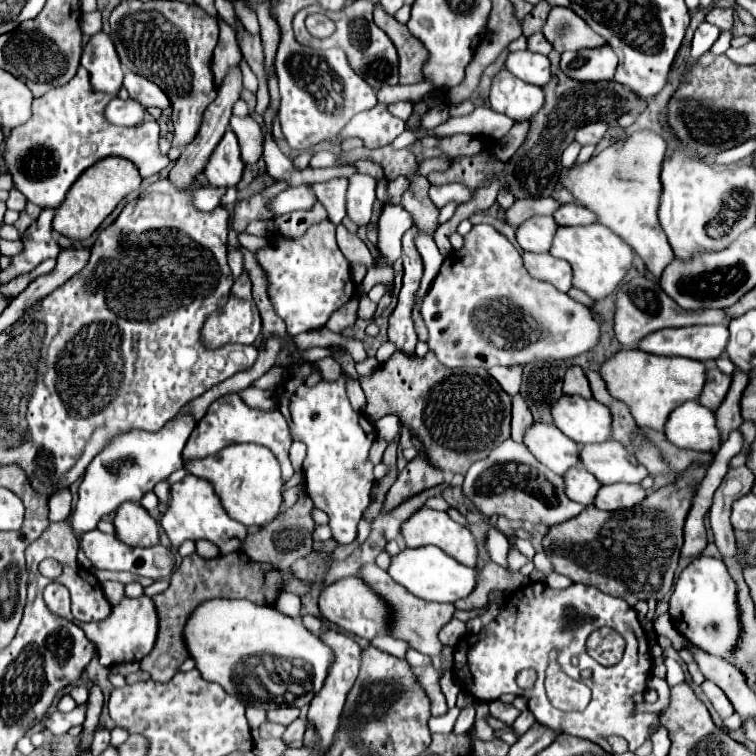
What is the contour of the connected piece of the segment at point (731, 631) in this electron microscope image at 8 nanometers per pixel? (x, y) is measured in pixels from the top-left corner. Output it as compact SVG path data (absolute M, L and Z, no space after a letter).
M695 557L679 575L669 599L669 615L675 629L695 647L719 655L731 657L731 649L737 645L741 635L739 607L737 607L737 585L731 579L725 563L715 557Z

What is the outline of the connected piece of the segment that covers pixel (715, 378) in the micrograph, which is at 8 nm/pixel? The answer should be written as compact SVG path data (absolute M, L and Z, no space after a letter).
M707 367L705 375L707 375L707 379L705 379L705 387L699 395L699 403L705 405L707 409L715 411L721 405L721 401L725 399L727 391L729 391L731 375L721 373L717 367Z

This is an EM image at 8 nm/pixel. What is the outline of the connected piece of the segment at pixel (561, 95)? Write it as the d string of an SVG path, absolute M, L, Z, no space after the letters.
M551 51L547 57L551 61L551 81L541 87L545 93L543 111L539 111L539 113L535 113L535 117L531 117L529 135L523 141L523 145L515 151L515 157L511 157L509 163L501 163L501 161L497 161L497 157L491 151L483 151L479 157L457 157L455 161L451 161L451 169L443 169L443 173L431 173L431 177L427 177L431 185L465 183L473 193L473 199L469 203L459 205L457 213L435 231L435 243L443 257L447 257L451 253L449 235L455 233L457 225L463 219L469 219L473 213L487 211L495 203L495 197L501 191L501 187L509 187L509 191L517 199L551 197L555 191L555 185L559 181L559 173L563 169L559 157L565 151L565 147L573 141L579 121L581 121L581 127L587 123L595 123L595 121L615 123L617 117L623 113L641 113L645 109L645 103L639 101L639 97L635 93L631 93L629 89L625 89L623 85L619 85L615 81L609 81L609 83L607 81L599 81L599 83L573 81L573 79L565 77L563 71L559 69L559 53L557 51Z

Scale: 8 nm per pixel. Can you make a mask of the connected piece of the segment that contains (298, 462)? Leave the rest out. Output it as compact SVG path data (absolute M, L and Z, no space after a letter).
M293 441L289 449L289 459L296 473L302 473L302 465L306 455L306 446L300 441Z

